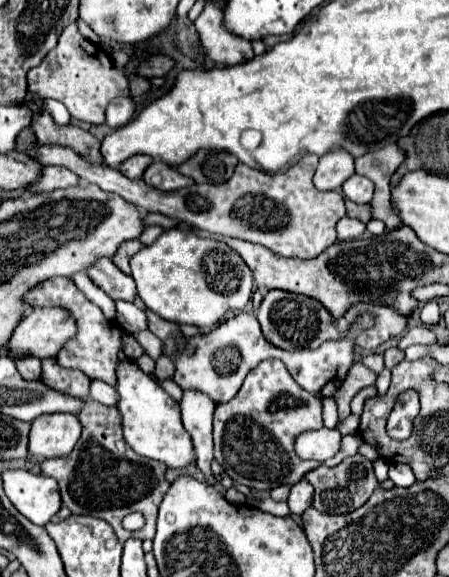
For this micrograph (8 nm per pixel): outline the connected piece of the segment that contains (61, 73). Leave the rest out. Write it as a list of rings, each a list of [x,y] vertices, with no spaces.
[[[77,22],[69,24],[61,34],[59,44],[43,58],[39,66],[29,70],[27,84],[31,94],[63,102],[71,118],[89,124],[103,124],[107,104],[119,96],[129,96],[129,82],[125,74],[115,70],[107,52],[79,34]]]

